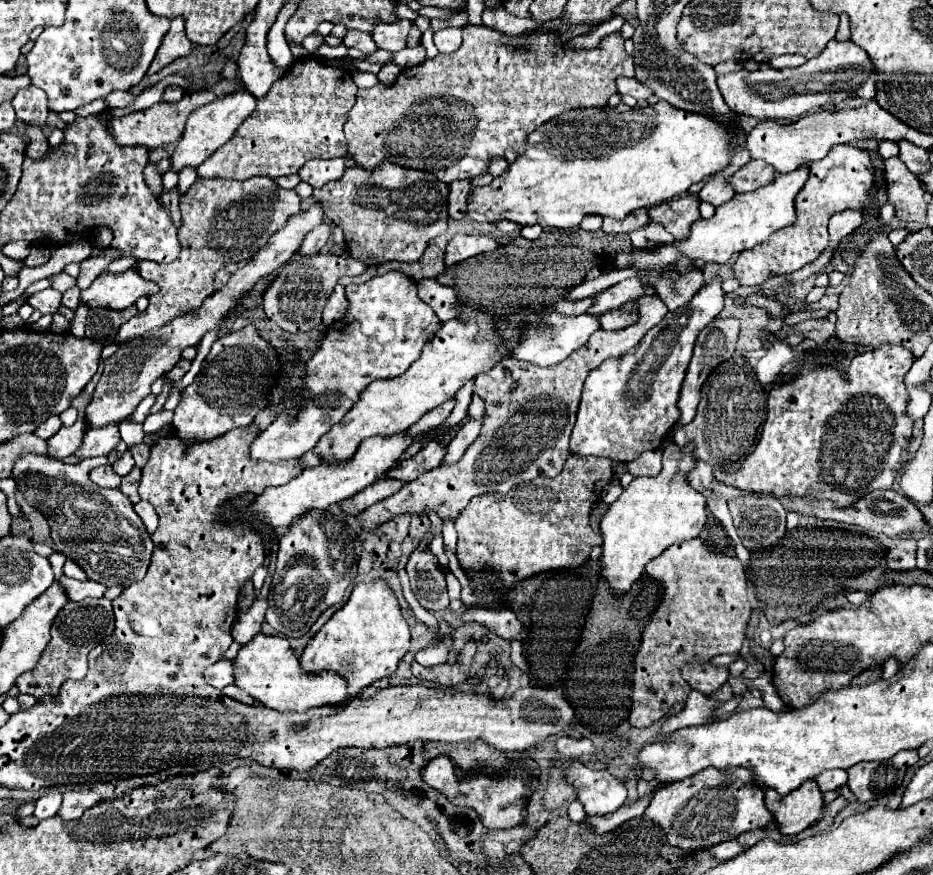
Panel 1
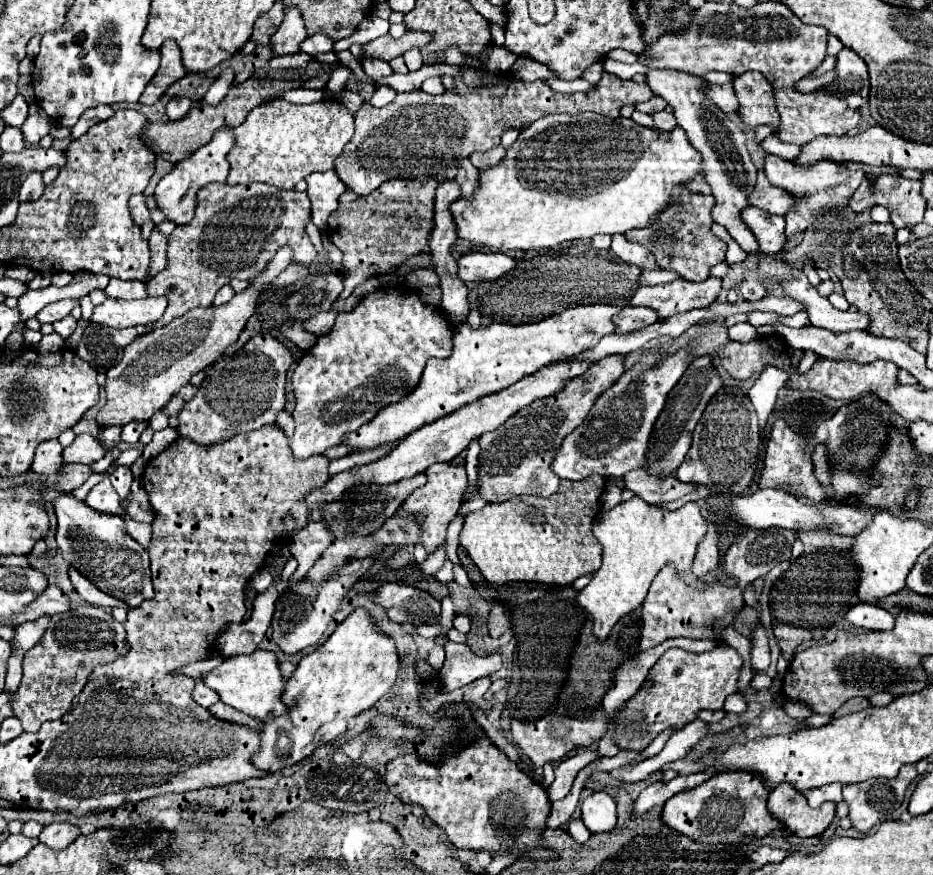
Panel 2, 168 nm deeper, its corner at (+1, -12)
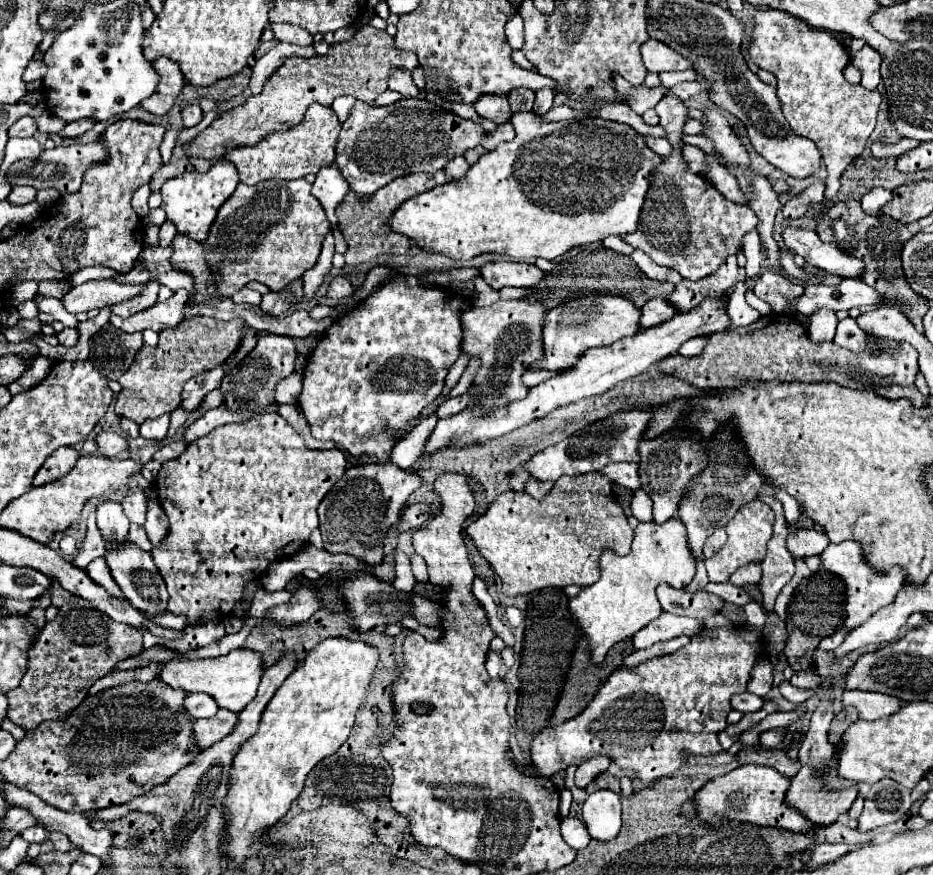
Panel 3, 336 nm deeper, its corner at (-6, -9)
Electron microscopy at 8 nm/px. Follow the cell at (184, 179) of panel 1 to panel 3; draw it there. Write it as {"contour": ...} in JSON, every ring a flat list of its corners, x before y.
{"contour":[[166,220,159,229,159,245,162,247,170,246,176,233,175,225,171,221]]}

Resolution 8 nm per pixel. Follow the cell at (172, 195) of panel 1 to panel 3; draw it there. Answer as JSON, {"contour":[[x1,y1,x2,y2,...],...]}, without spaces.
{"contour":[[149,279,147,283,143,283,143,291,139,295,135,295,133,299,129,301,123,301,119,305,113,307,113,315,121,315,121,317,127,317,127,315,133,315,141,309,147,309,151,307,155,301,157,301,157,293,159,293,159,287,161,283,157,279]]}

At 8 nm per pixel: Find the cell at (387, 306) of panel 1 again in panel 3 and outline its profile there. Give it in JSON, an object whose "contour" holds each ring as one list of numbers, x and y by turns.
{"contour":[[401,273,383,283,349,315,337,319,311,353,303,377,303,391,297,399,311,435,317,441,335,441,351,455,367,453,383,463,389,461,389,451,393,449,391,437,443,391,449,367,461,353,463,333,459,311,465,307,467,303,459,295,425,285,417,277]]}

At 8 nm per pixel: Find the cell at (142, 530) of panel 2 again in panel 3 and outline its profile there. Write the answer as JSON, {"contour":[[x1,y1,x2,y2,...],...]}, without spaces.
{"contour":[[131,523,131,529,129,529,129,539,133,541,133,543,137,543,143,551,151,551,151,541,147,541,147,531,141,527,141,525,135,525,135,523]]}

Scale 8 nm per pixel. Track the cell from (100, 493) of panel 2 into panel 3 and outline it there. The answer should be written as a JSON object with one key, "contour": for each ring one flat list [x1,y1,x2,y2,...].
{"contour":[[101,501,99,509,97,509,97,527,101,531,103,537,111,539,127,539,127,531,129,531,129,519,123,513,121,503,117,501]]}

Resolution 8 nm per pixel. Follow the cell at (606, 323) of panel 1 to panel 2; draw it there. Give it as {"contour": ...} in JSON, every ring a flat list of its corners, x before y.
{"contour":[[630,306,630,308,622,308,612,320,616,324,616,334,628,334,634,330,640,330,648,324,658,322,658,312,652,308,644,308,644,306]]}

